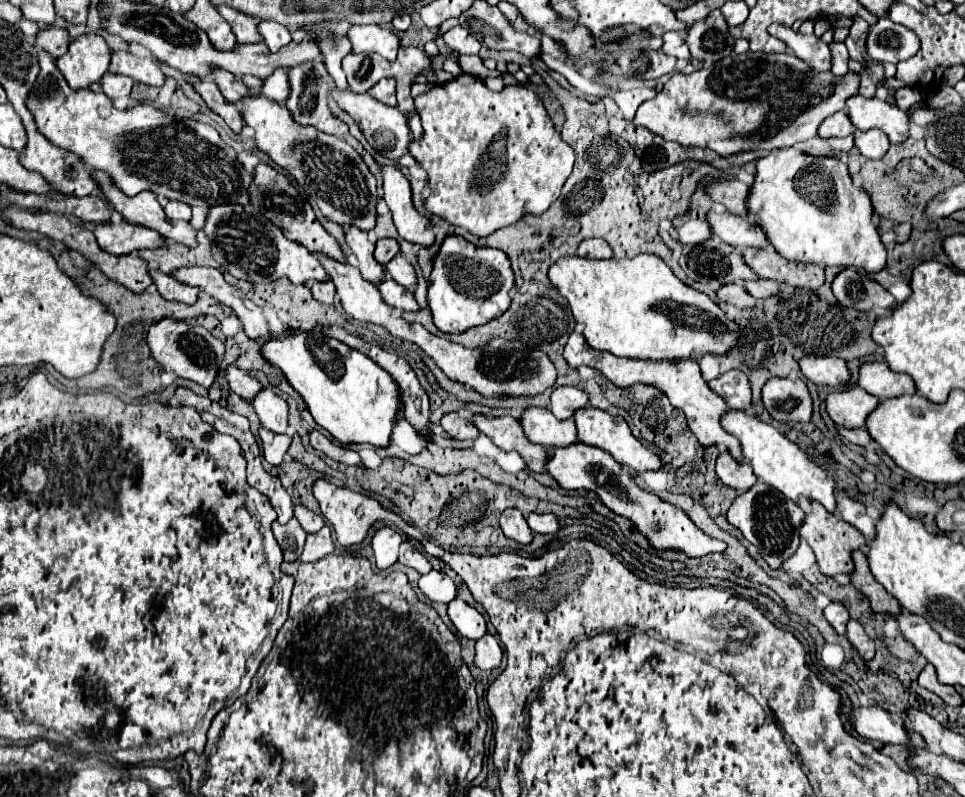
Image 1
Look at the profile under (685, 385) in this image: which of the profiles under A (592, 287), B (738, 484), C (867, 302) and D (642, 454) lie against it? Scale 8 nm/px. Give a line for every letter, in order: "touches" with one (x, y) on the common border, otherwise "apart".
A: touches (633, 358)
B: touches (731, 454)
C: apart
D: apart

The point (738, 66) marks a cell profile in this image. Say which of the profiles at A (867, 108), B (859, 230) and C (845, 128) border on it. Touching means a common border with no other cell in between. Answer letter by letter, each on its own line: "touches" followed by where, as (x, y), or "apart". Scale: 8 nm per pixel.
A: touches (848, 98)
B: touches (780, 148)
C: touches (825, 118)

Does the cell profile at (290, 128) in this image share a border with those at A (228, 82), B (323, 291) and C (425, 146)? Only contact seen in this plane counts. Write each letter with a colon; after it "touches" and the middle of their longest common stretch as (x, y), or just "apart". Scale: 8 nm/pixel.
A: touches (242, 97)
B: apart
C: apart

